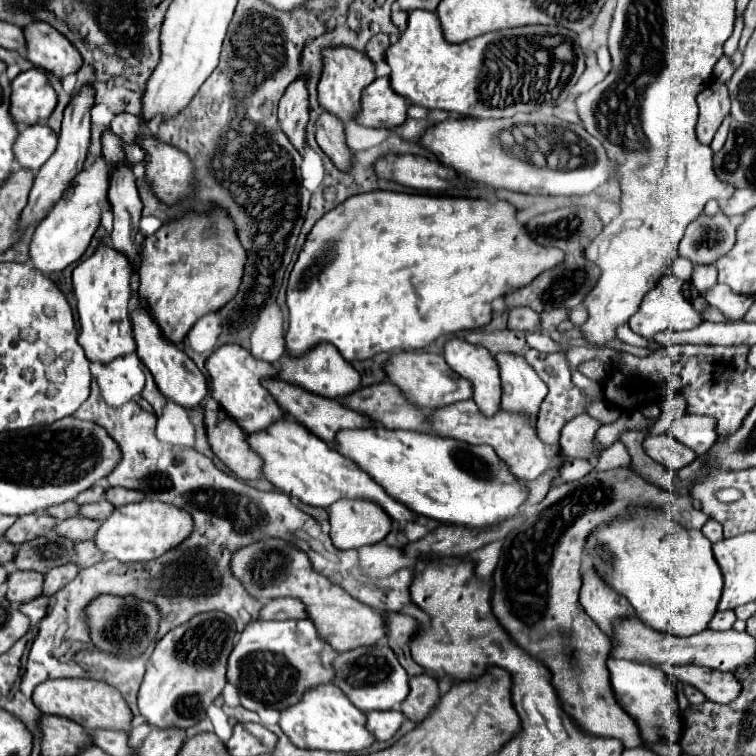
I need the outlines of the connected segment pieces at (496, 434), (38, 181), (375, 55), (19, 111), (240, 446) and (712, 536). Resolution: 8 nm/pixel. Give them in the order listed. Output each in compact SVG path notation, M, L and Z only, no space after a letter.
M474 400L444 406L432 412L432 424L434 432L440 436L456 438L468 444L490 444L496 454L512 468L514 474L518 474L520 480L534 480L540 474L560 466L566 460L566 454L560 446L556 444L546 444L538 436L538 428L534 424L534 418L530 418L524 412L508 412L508 410L498 410L494 416L484 416Z
M90 84L82 86L72 100L68 102L66 110L64 110L64 120L62 120L62 132L60 132L60 140L58 140L58 148L56 152L48 158L48 162L40 168L38 176L34 178L34 186L30 190L30 200L28 206L24 208L20 220L18 220L18 228L20 232L24 232L26 228L30 228L32 224L40 222L42 218L46 218L46 214L54 208L54 204L62 198L64 190L70 186L70 182L76 178L78 172L84 170L84 158L86 158L86 150L90 146L90 110L94 106L94 88Z
M376 34L376 38L372 38L372 40L368 42L368 46L366 46L366 54L368 54L368 58L370 58L374 64L378 64L378 62L384 60L384 54L386 54L388 46L390 46L388 36L386 36L386 34Z
M40 68L20 72L12 80L10 114L20 126L44 124L56 108L56 92Z
M224 410L204 412L208 442L214 454L242 480L256 480L262 476L262 458L250 448L248 434L224 414Z
M708 520L708 522L704 524L704 528L702 528L702 534L714 544L714 542L722 540L722 526L720 526L718 522L714 522L714 520Z

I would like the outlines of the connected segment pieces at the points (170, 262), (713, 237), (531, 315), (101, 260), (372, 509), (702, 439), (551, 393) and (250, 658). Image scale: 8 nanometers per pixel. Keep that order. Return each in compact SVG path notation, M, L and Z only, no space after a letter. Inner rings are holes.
M224 212L188 214L144 240L140 250L138 300L146 304L162 336L178 344L202 316L218 312L236 294L242 272L244 248L236 238L232 222L224 218Z
M702 212L696 220L688 224L684 240L680 242L680 256L688 258L694 266L700 266L700 264L712 266L722 256L726 256L734 248L734 244L736 244L736 224L724 212L718 212L714 216L708 216Z
M510 308L508 312L508 328L512 330L532 330L540 322L538 312L532 308Z
M102 242L96 252L82 260L72 272L72 288L80 322L78 344L84 348L90 362L112 362L112 358L128 354L128 350L136 350L128 318L128 302L134 294L132 276L134 266L110 242Z
M336 502L330 510L330 538L338 550L362 548L384 540L392 520L370 502Z
M682 416L672 422L668 432L696 454L704 454L704 450L708 450L718 440L716 418L712 416Z
M528 350L524 358L526 358L528 364L532 364L532 368L540 374L540 378L548 386L548 396L544 398L544 402L540 406L540 412L538 412L540 434L544 434L544 438L548 438L548 442L558 442L560 426L564 426L564 422L568 418L572 418L572 414L582 414L584 412L586 396L572 384L570 366L568 366L564 354L544 354L544 352L538 352L538 350ZM548 368L552 370L552 374L548 374Z
M298 598L270 600L260 612L260 620L252 620L244 628L240 642L236 644L236 648L232 650L232 654L228 658L228 682L232 682L238 688L240 704L248 710L254 710L254 712L258 712L262 708L286 710L288 706L294 706L296 702L300 702L308 690L334 680L334 674L336 674L334 658L338 656L338 652L324 638L320 638L312 620L288 620L288 618L308 618L304 602Z

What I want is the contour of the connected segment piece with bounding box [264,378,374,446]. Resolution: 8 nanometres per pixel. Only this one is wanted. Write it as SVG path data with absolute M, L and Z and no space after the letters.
M280 378L266 380L264 386L276 398L280 408L284 408L284 412L288 416L294 416L296 422L306 426L312 434L316 434L318 438L322 438L330 446L334 446L336 434L340 430L346 430L346 428L372 428L374 426L374 422L366 414L360 414L360 412L356 412L356 410L352 410L352 408L348 408L348 406L344 406L340 402L330 402L328 398L320 398L320 396L308 394L306 390L300 390L298 386L288 386L288 382L284 382Z

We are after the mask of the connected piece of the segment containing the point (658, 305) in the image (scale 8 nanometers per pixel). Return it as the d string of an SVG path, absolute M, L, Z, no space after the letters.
M672 274L664 276L664 278L658 282L658 286L656 286L650 294L644 296L644 300L642 300L642 304L640 304L640 310L638 310L638 312L632 316L632 320L630 320L630 328L632 328L636 334L644 336L644 338L654 338L656 334L666 332L666 330L684 332L684 330L692 330L692 328L700 326L700 324L702 324L702 318L700 318L700 314L694 310L692 302L682 294L682 284L684 284L684 282L682 282L680 278L676 278L676 276L672 276Z

